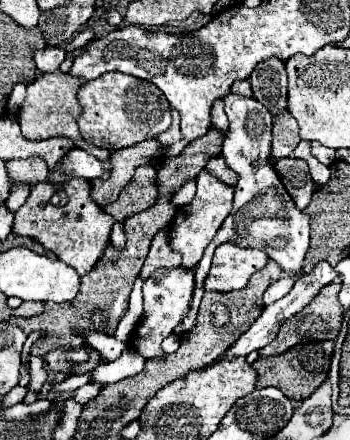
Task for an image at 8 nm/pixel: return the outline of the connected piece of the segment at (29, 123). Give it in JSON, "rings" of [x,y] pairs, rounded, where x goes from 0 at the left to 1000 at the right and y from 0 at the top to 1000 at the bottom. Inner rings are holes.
{"rings":[[[154,164],[154,168],[120,168],[97,182],[97,191],[80,191],[80,214],[69,227],[69,241],[57,245],[57,291],[63,305],[80,309],[86,318],[114,318],[114,314],[154,314],[154,309],[183,309],[183,305],[206,305],[206,318],[223,336],[234,336],[269,352],[289,366],[311,359],[314,345],[303,339],[246,327],[223,300],[217,286],[217,268],[223,268],[223,227],[217,227],[217,209],[234,195],[234,182],[183,168],[183,164]]]}

